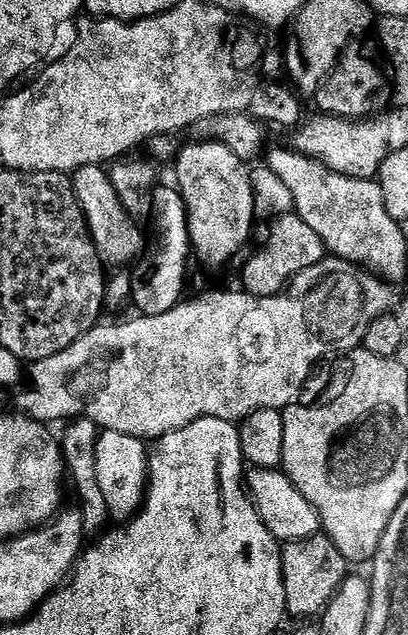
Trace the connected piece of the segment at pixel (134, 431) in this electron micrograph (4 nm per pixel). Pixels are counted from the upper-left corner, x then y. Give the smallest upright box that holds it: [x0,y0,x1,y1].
[19,257,392,441]

